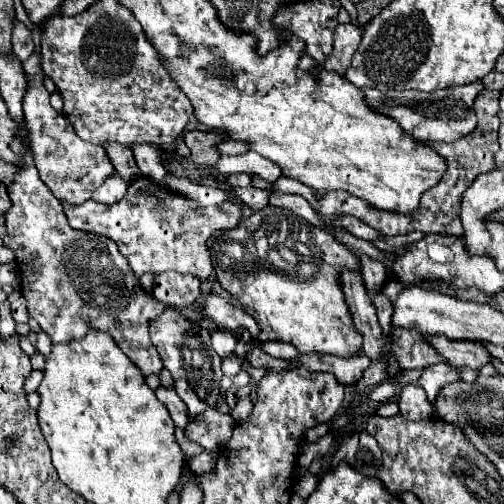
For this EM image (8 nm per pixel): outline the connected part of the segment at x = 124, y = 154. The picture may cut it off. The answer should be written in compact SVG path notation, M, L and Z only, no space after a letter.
M114 142L104 144L102 148L104 148L104 152L108 154L108 158L110 158L110 162L114 164L114 168L120 172L120 176L122 176L126 182L130 182L130 180L134 180L136 176L140 176L140 170L138 170L138 166L136 166L136 160L134 160L130 148L124 148L124 146L114 144Z

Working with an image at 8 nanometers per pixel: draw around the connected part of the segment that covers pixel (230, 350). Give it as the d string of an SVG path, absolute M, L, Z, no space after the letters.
M216 328L212 332L212 348L222 356L222 358L230 358L234 356L234 350L236 350L236 336L226 330L226 328Z

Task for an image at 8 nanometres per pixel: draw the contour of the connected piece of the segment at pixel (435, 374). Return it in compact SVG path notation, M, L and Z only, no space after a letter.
M434 364L434 366L428 366L428 368L422 370L418 386L422 386L426 390L428 400L434 404L434 398L440 392L440 388L444 384L456 382L456 380L460 380L460 376L458 376L458 372L452 366L448 366L448 364Z

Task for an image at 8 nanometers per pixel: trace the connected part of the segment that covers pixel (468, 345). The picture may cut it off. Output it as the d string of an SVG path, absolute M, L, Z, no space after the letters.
M428 336L428 342L452 364L452 366L468 366L480 370L484 364L492 362L490 352L480 342L468 340L450 340L446 336Z

